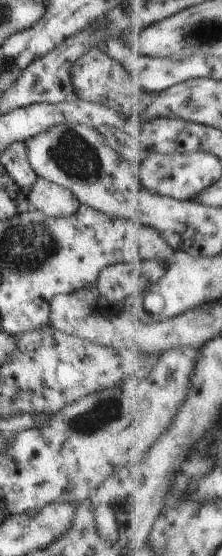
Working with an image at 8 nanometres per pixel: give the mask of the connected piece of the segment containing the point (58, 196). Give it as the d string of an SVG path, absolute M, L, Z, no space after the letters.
M43 177L36 178L26 199L30 208L35 208L51 218L71 216L80 205L71 191Z

